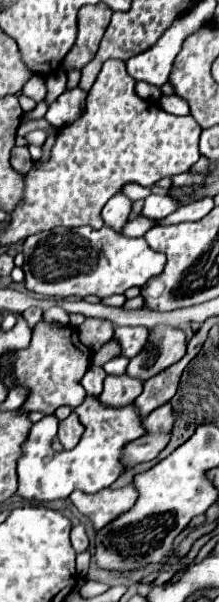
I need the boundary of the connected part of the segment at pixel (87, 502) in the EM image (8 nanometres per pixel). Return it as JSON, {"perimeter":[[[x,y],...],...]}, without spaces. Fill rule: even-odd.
{"perimeter":[[[127,485],[123,489],[103,489],[93,495],[73,493],[71,501],[79,509],[79,513],[87,515],[93,521],[95,529],[99,531],[101,527],[111,523],[111,519],[117,519],[135,505],[137,491],[133,485]]]}

